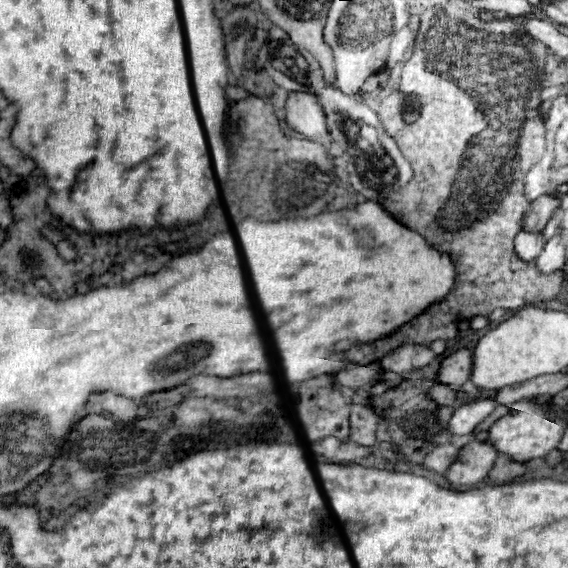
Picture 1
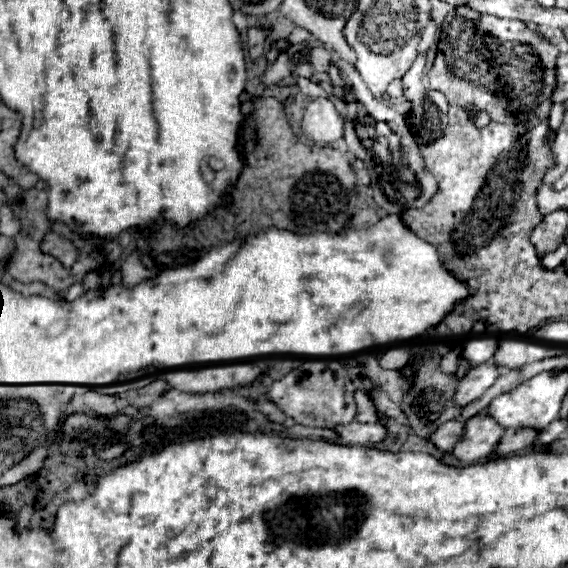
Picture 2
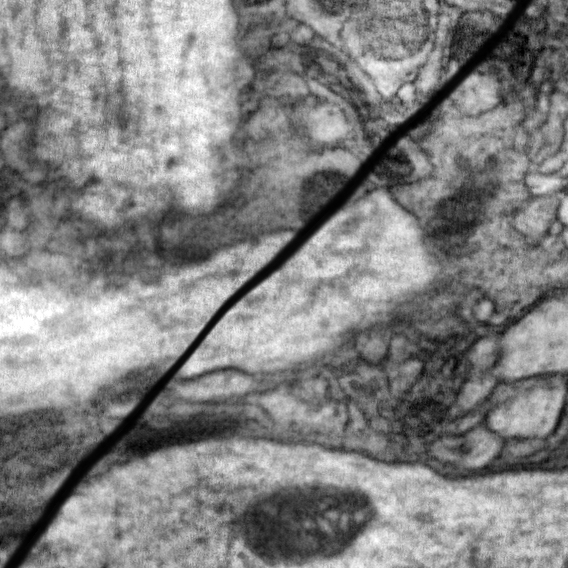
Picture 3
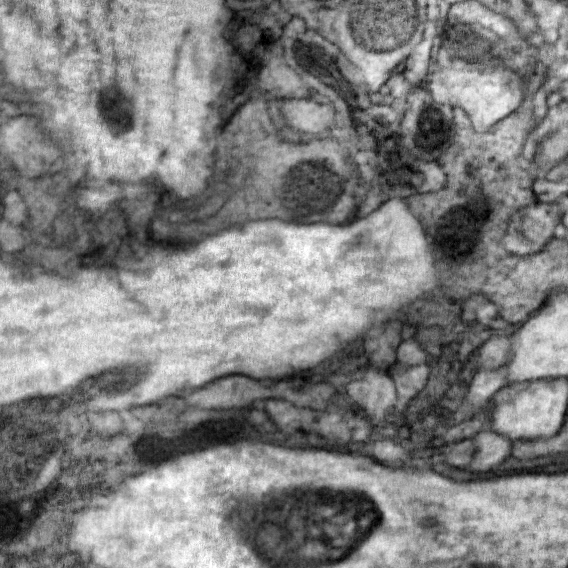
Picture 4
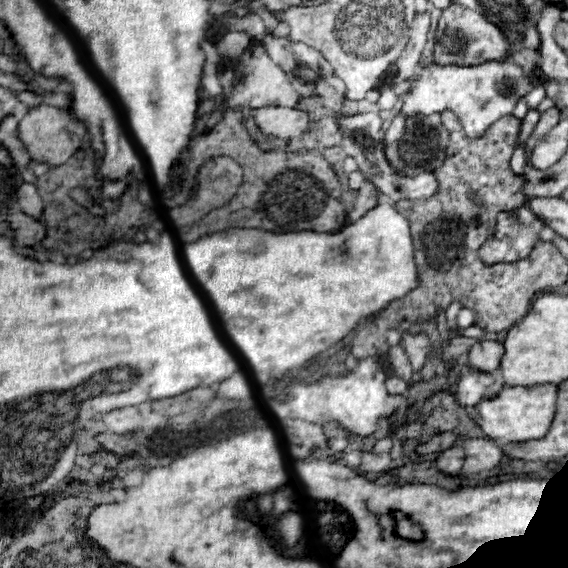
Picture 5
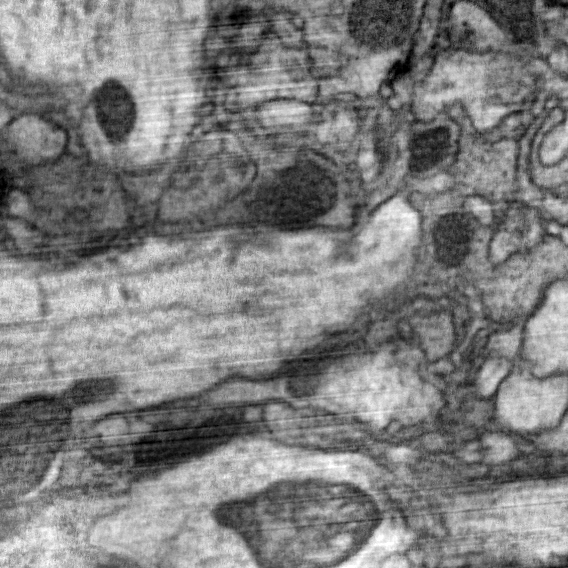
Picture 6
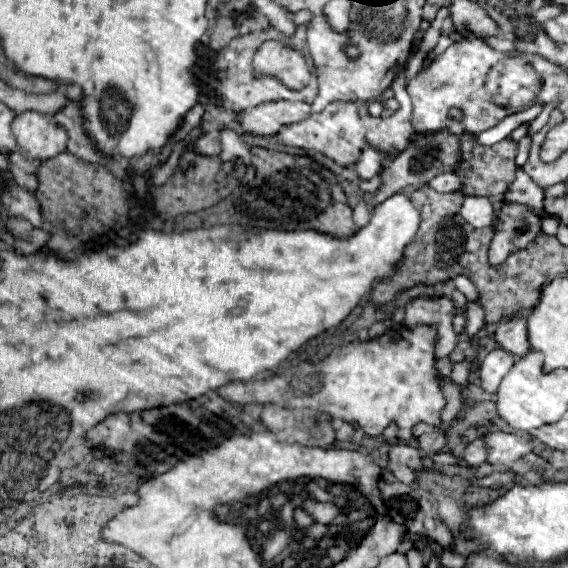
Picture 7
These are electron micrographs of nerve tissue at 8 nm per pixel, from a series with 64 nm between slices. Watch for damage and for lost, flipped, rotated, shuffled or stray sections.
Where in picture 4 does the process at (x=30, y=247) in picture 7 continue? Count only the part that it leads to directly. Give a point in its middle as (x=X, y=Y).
(x=12, y=239)

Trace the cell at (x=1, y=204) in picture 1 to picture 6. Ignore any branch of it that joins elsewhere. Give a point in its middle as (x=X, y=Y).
(x=19, y=207)

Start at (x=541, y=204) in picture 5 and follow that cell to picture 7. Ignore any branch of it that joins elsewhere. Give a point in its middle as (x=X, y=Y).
(x=524, y=191)

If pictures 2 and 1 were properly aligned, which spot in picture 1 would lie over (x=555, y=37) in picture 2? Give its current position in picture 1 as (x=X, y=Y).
(x=541, y=29)

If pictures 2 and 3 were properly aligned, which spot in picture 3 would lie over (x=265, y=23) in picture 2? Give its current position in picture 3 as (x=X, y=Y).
(x=271, y=22)

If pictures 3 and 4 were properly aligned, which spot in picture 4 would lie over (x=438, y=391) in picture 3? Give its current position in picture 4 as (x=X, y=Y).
(x=444, y=396)

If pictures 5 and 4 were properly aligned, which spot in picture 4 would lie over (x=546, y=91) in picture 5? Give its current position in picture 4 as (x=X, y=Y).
(x=552, y=88)

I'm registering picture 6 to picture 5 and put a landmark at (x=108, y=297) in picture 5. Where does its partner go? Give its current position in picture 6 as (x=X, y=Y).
(x=94, y=304)

